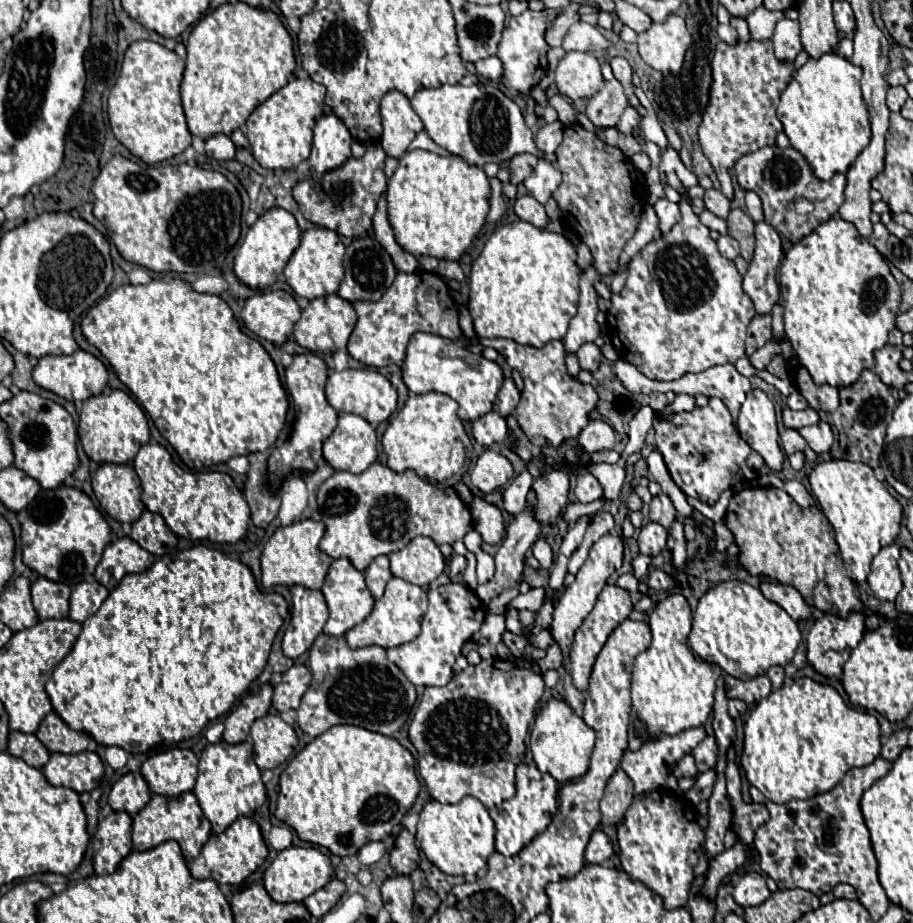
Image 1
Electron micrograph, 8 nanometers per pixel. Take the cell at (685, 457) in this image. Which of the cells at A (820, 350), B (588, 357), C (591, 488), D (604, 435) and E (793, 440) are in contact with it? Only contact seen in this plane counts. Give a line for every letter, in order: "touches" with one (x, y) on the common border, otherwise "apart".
A: apart
B: apart
C: apart
D: apart
E: apart

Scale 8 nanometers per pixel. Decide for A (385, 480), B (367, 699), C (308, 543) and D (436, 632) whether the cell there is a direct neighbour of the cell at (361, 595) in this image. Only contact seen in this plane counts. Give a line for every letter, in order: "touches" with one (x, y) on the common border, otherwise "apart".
A: touches (350, 562)
B: touches (332, 634)
C: touches (326, 574)
D: apart

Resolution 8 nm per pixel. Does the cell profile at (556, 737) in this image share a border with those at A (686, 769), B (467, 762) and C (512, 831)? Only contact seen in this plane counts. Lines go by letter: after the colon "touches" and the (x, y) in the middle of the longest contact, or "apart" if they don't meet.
A: apart
B: touches (530, 728)
C: touches (548, 774)

